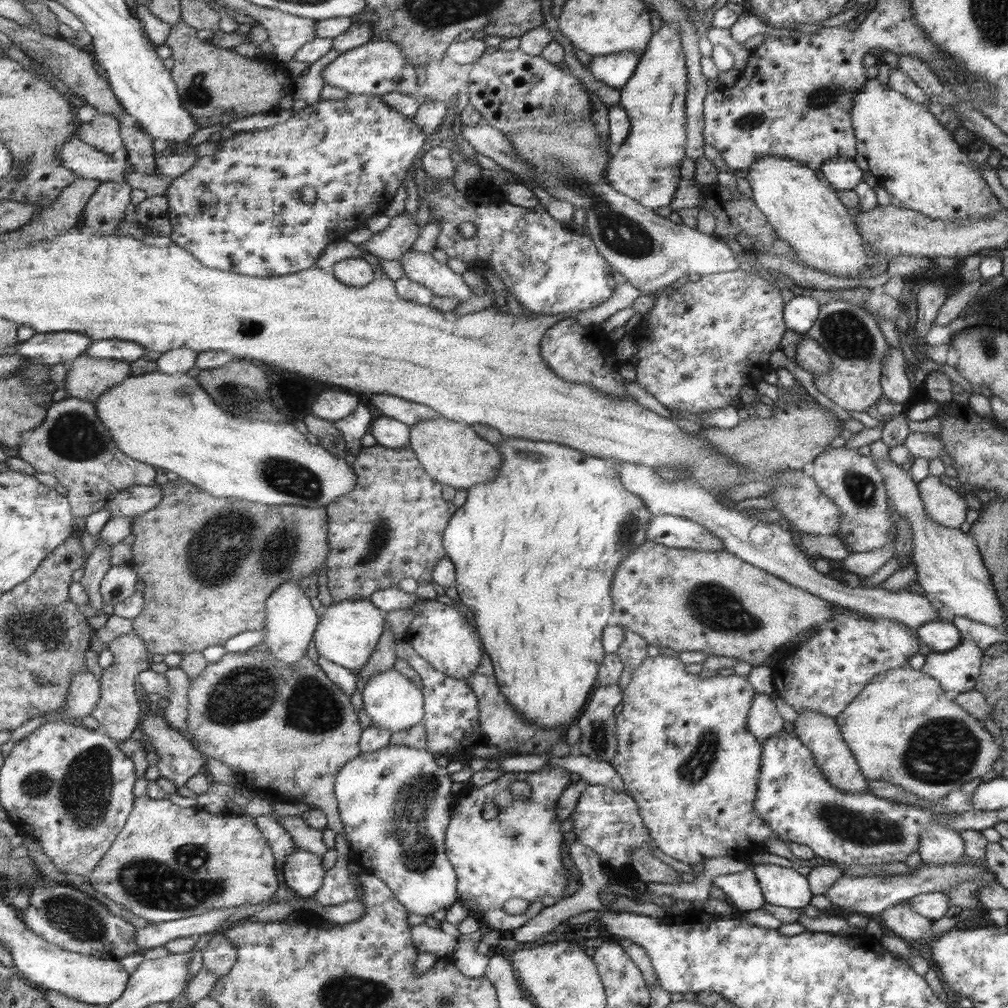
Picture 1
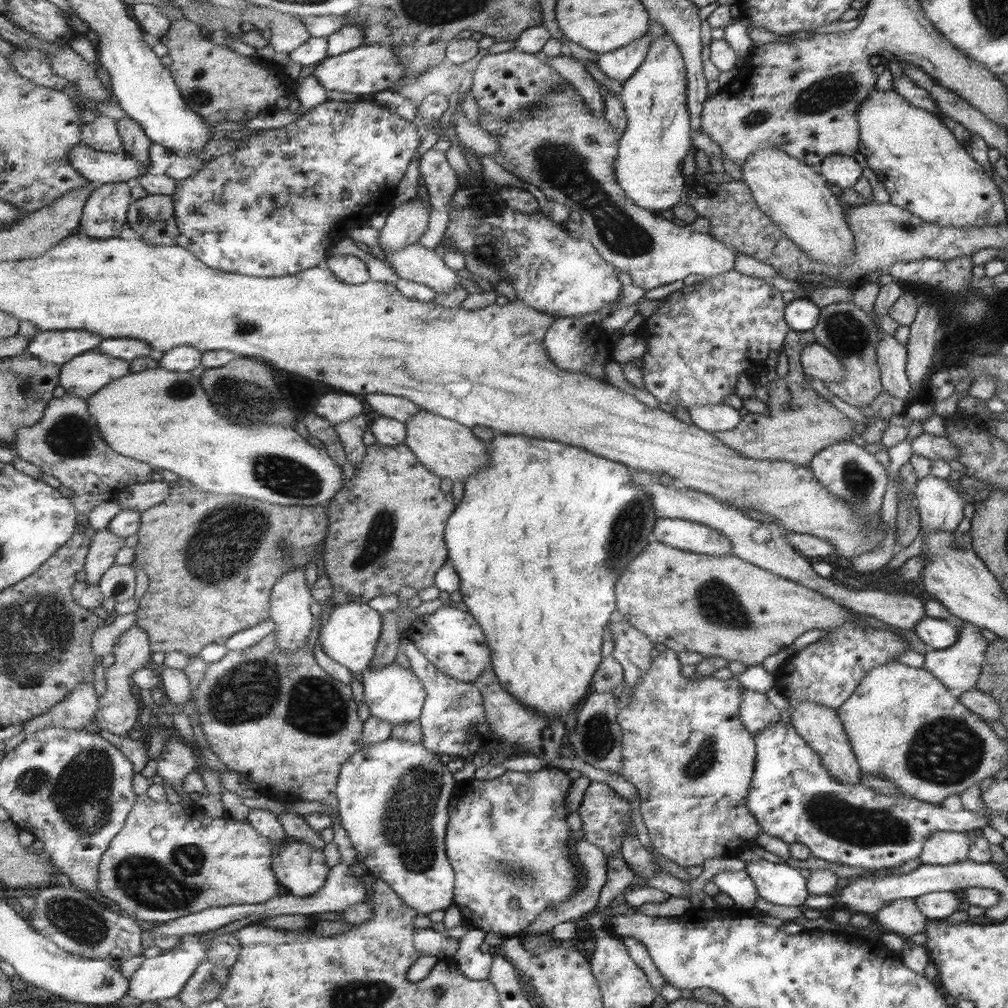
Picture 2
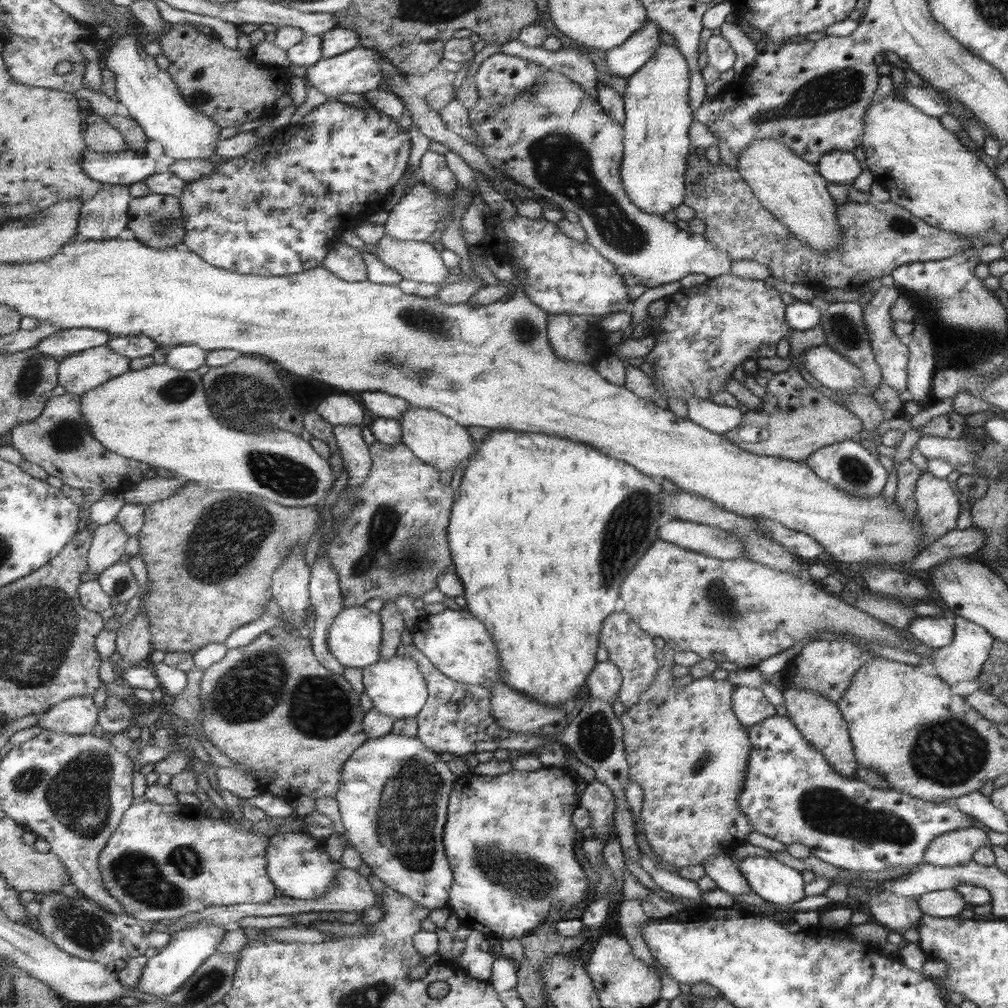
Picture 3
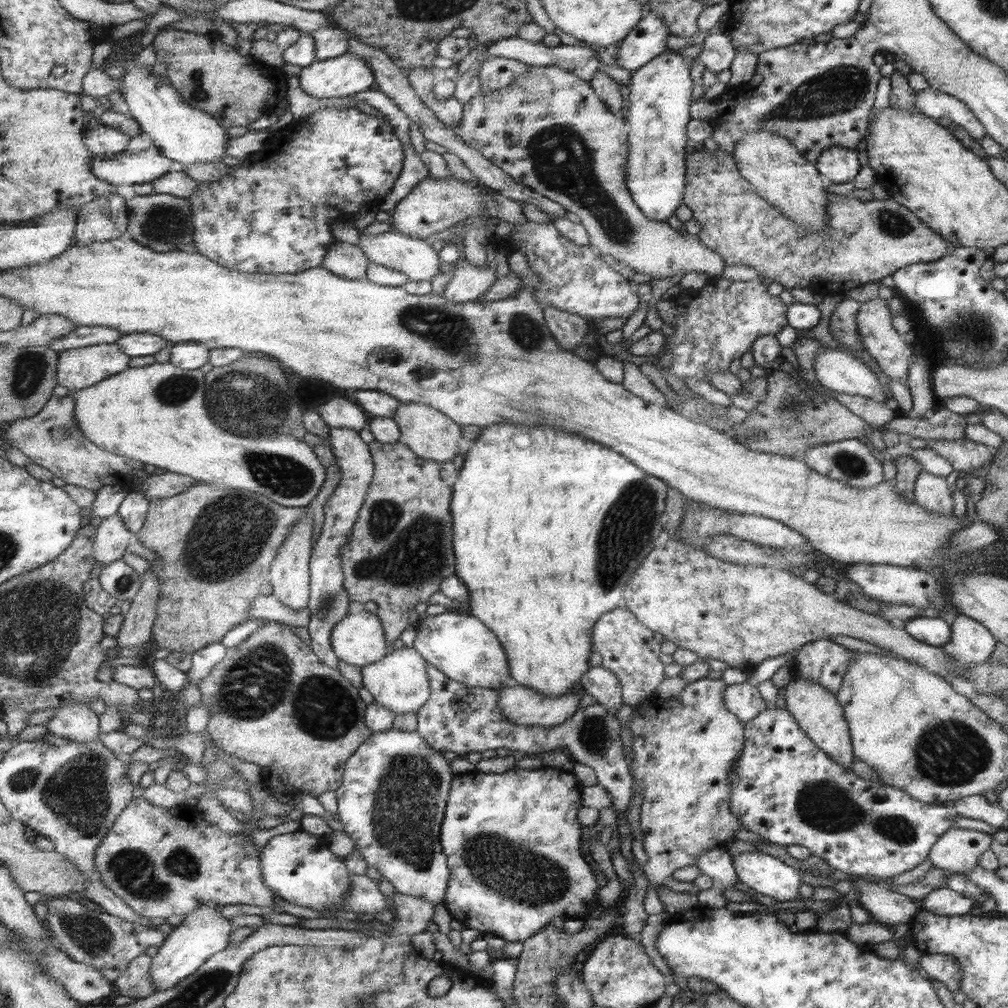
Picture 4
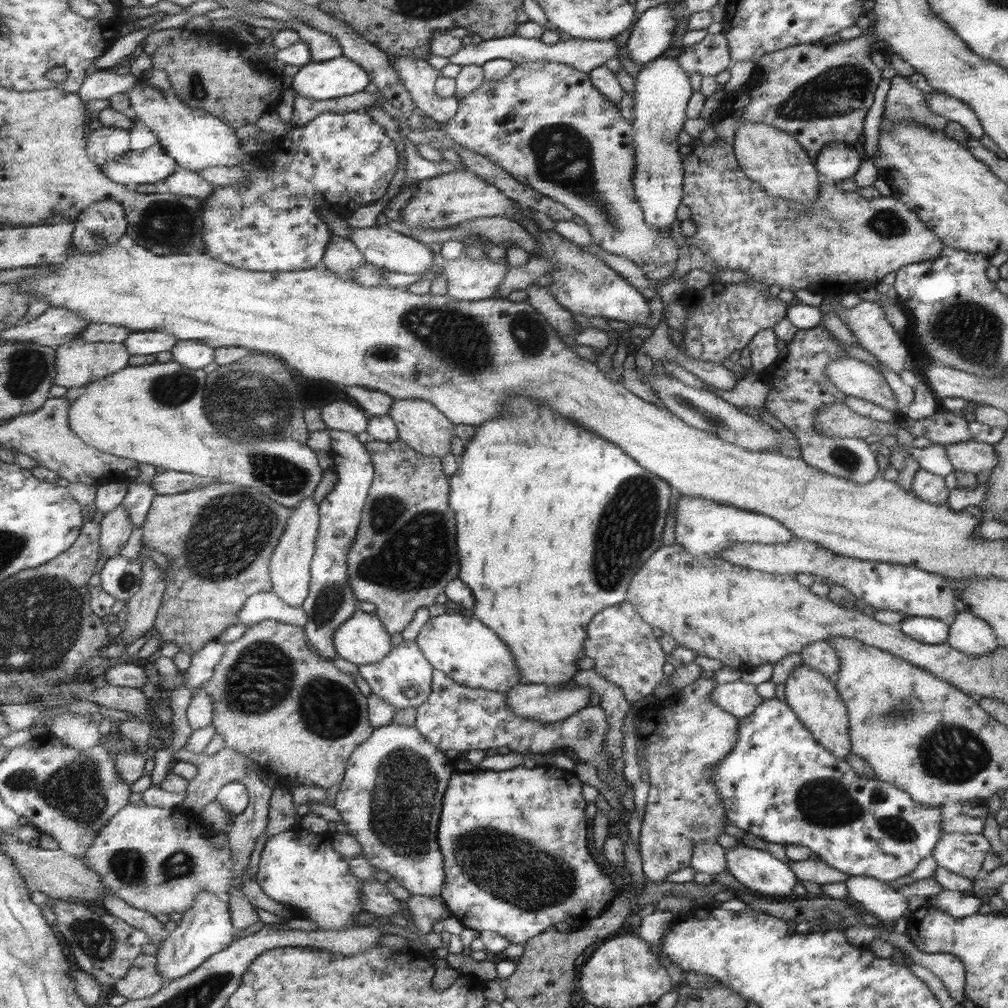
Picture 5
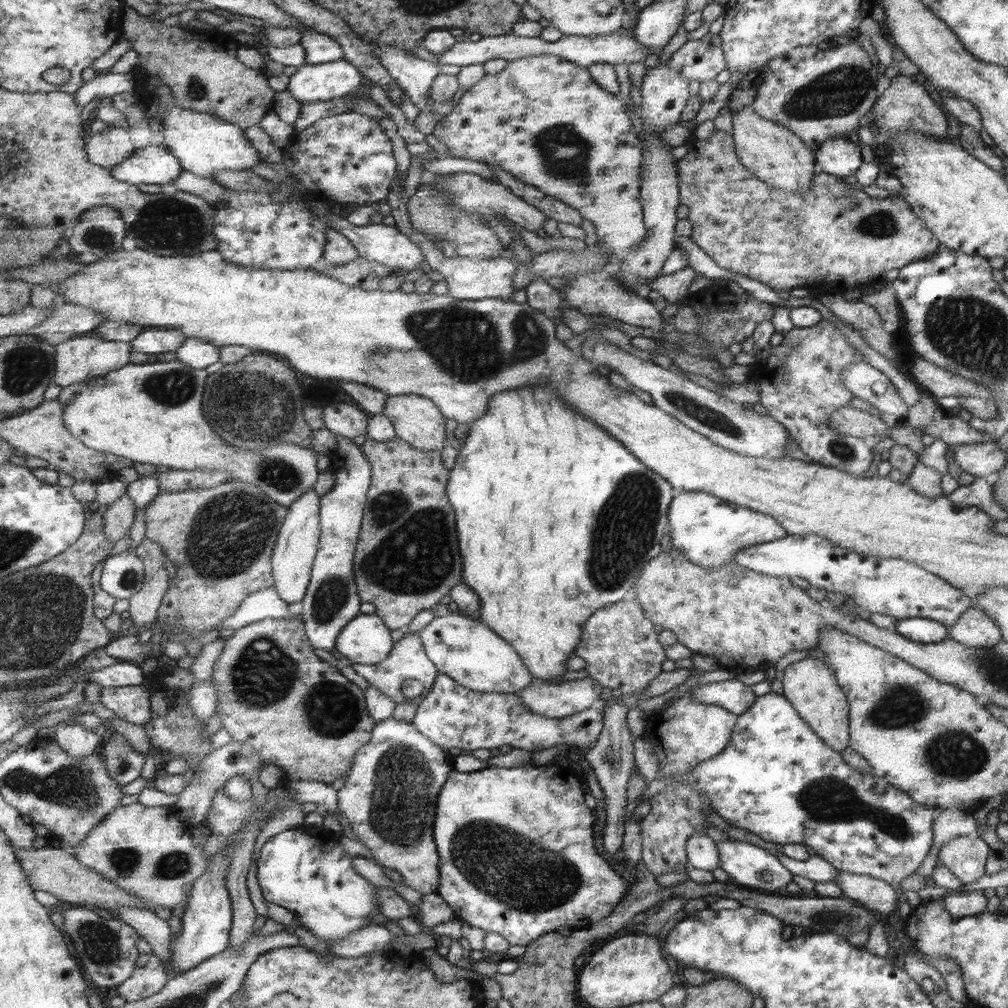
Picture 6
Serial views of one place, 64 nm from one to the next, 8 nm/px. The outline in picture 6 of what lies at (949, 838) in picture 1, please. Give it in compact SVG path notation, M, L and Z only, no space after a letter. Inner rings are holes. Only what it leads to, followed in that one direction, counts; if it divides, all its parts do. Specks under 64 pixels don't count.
M957 836L941 846L939 860L953 872L961 884L973 884L985 874L987 856L991 850L987 844L975 836Z

